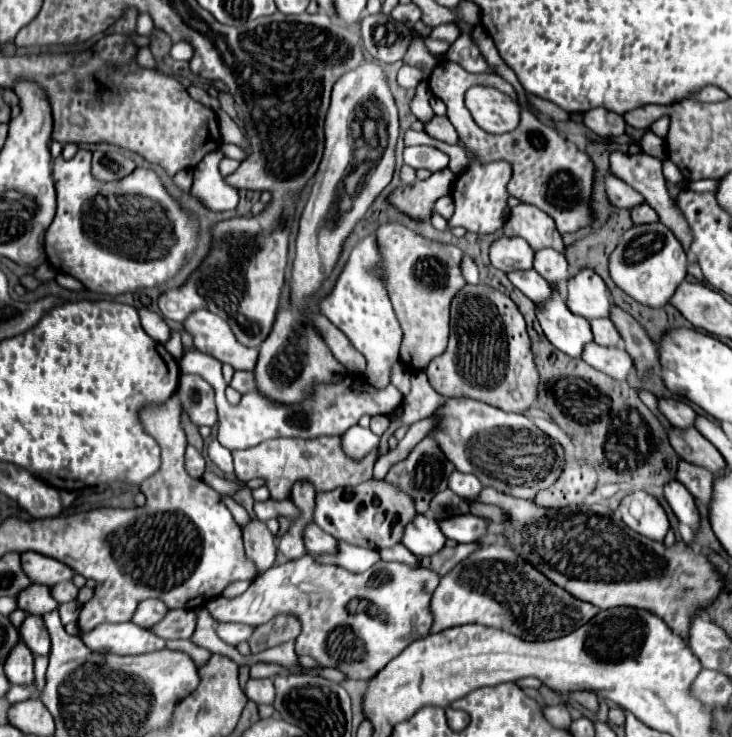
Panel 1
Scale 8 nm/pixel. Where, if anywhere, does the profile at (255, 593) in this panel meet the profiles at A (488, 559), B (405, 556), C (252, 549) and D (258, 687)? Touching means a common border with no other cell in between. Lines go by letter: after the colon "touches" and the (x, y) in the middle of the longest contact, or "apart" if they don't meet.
A: touches (429, 604)
B: touches (399, 562)
C: touches (267, 569)
D: apart

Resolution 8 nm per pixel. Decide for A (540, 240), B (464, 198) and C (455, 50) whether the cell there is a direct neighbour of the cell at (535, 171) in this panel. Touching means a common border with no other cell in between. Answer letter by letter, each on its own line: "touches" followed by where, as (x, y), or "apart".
A: touches (546, 213)
B: touches (495, 161)
C: touches (467, 70)

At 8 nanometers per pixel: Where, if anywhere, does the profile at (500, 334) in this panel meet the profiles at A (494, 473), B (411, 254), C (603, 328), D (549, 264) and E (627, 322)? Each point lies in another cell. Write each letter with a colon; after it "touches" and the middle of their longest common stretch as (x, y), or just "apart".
A: touches (486, 403)
B: touches (448, 328)
C: apart
D: apart
E: apart

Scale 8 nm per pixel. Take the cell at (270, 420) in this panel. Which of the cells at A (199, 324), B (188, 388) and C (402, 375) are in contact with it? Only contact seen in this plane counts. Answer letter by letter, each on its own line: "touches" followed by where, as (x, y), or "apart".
A: touches (207, 354)
B: touches (210, 385)
C: touches (397, 389)

